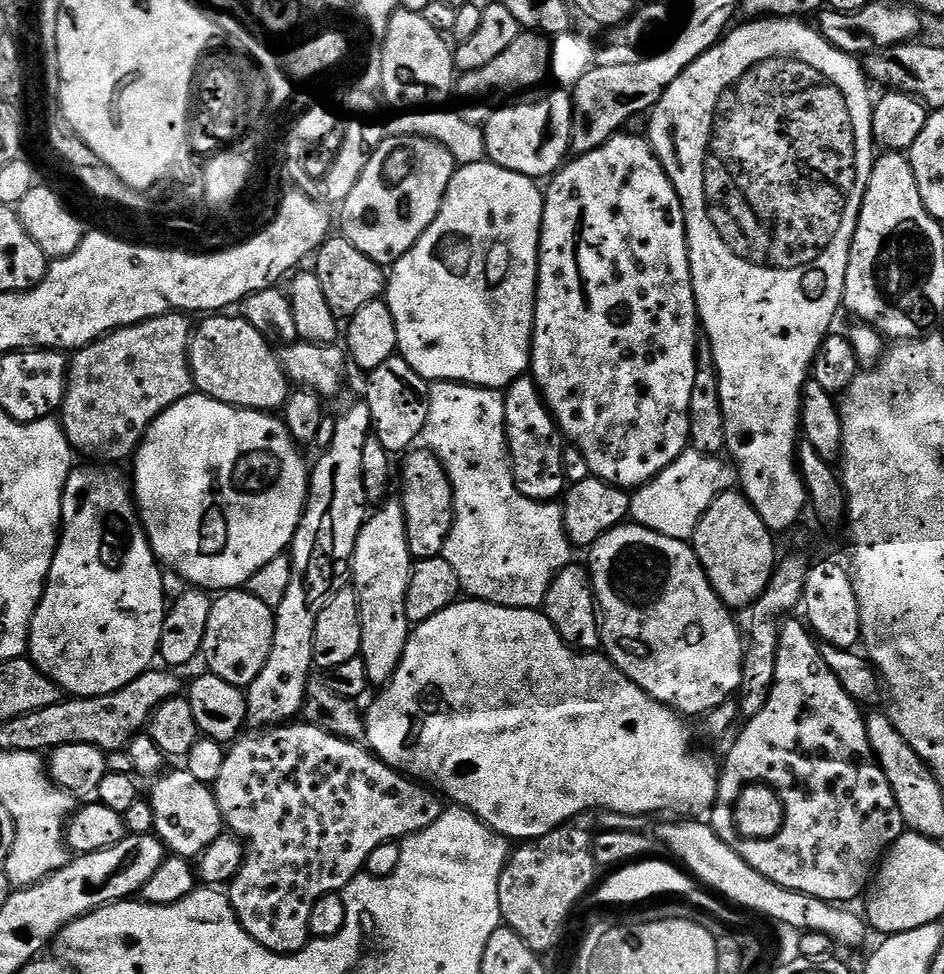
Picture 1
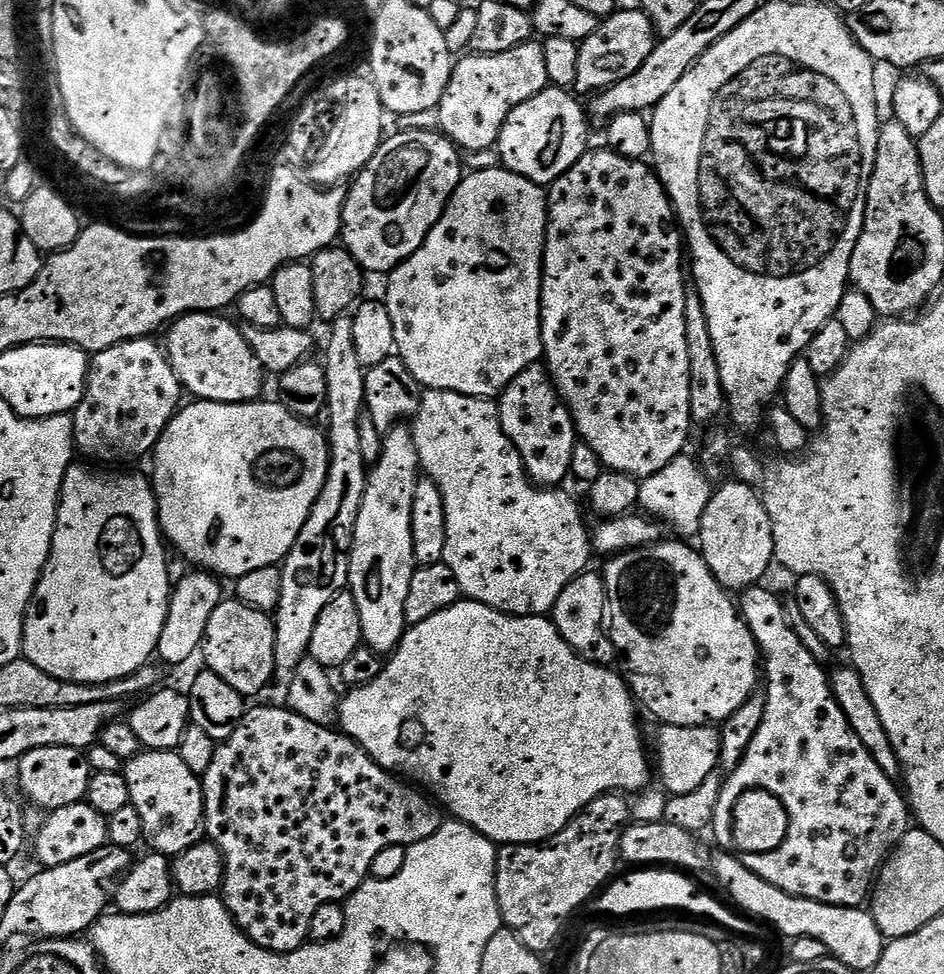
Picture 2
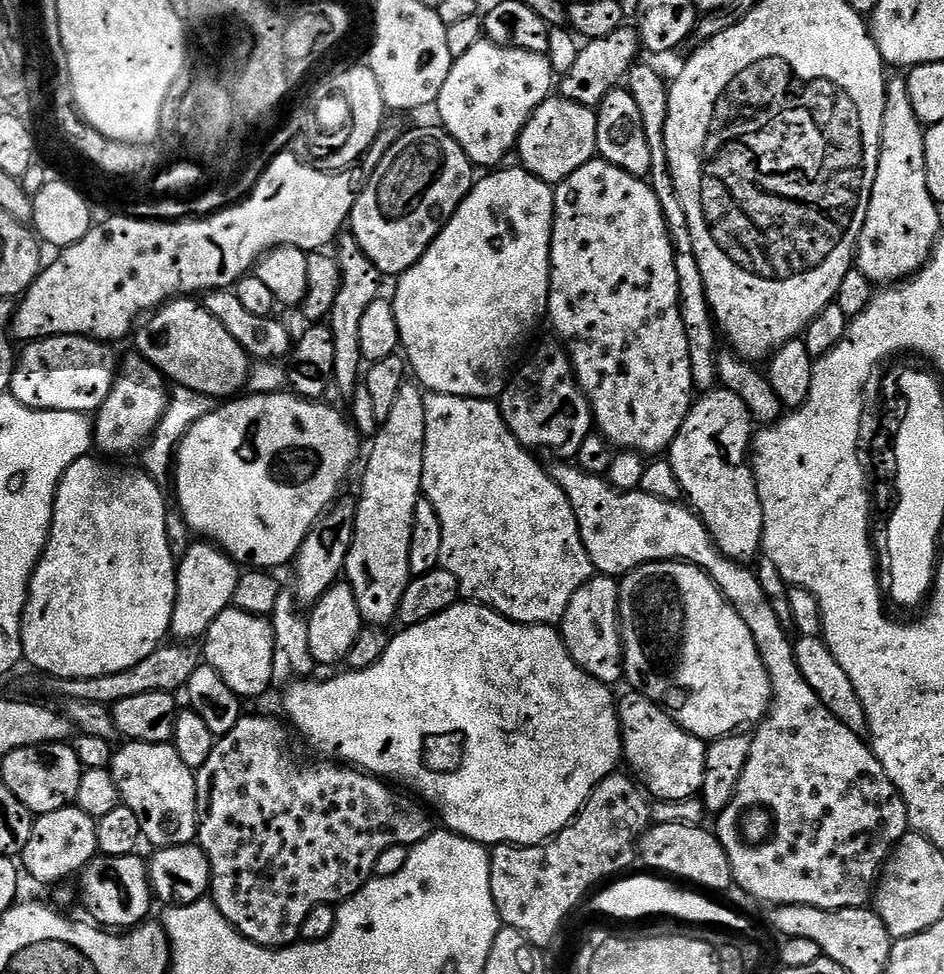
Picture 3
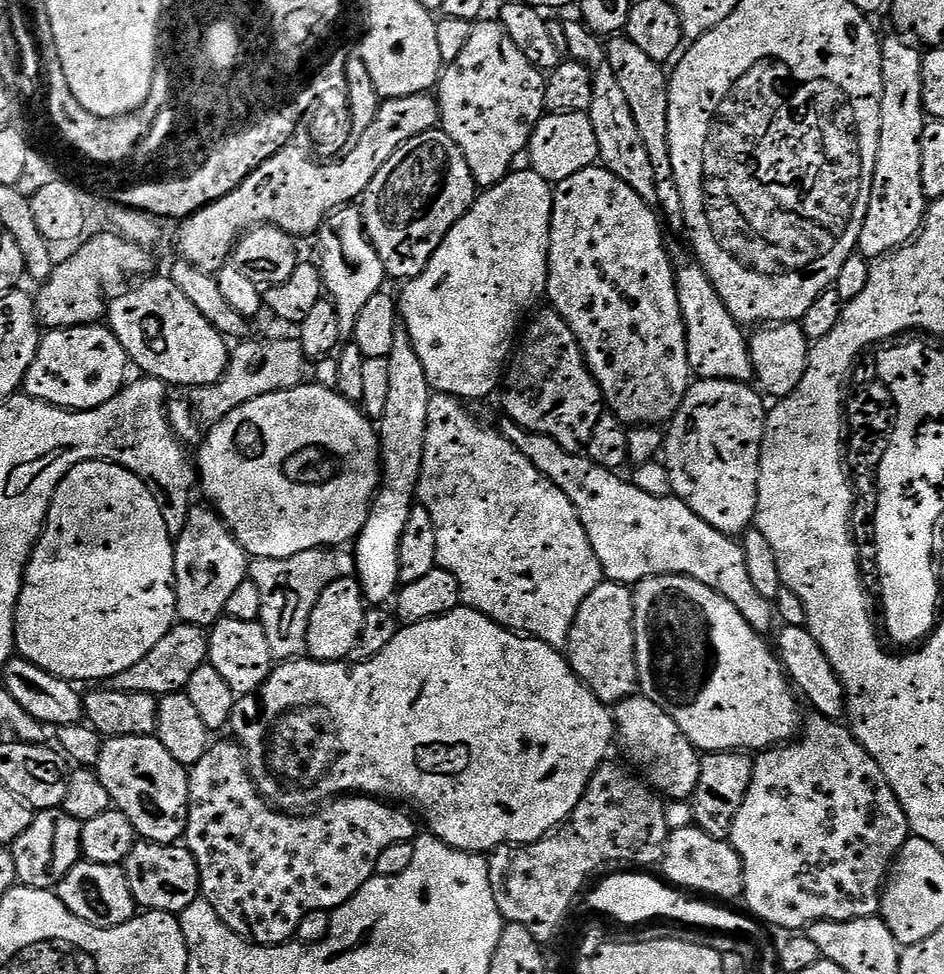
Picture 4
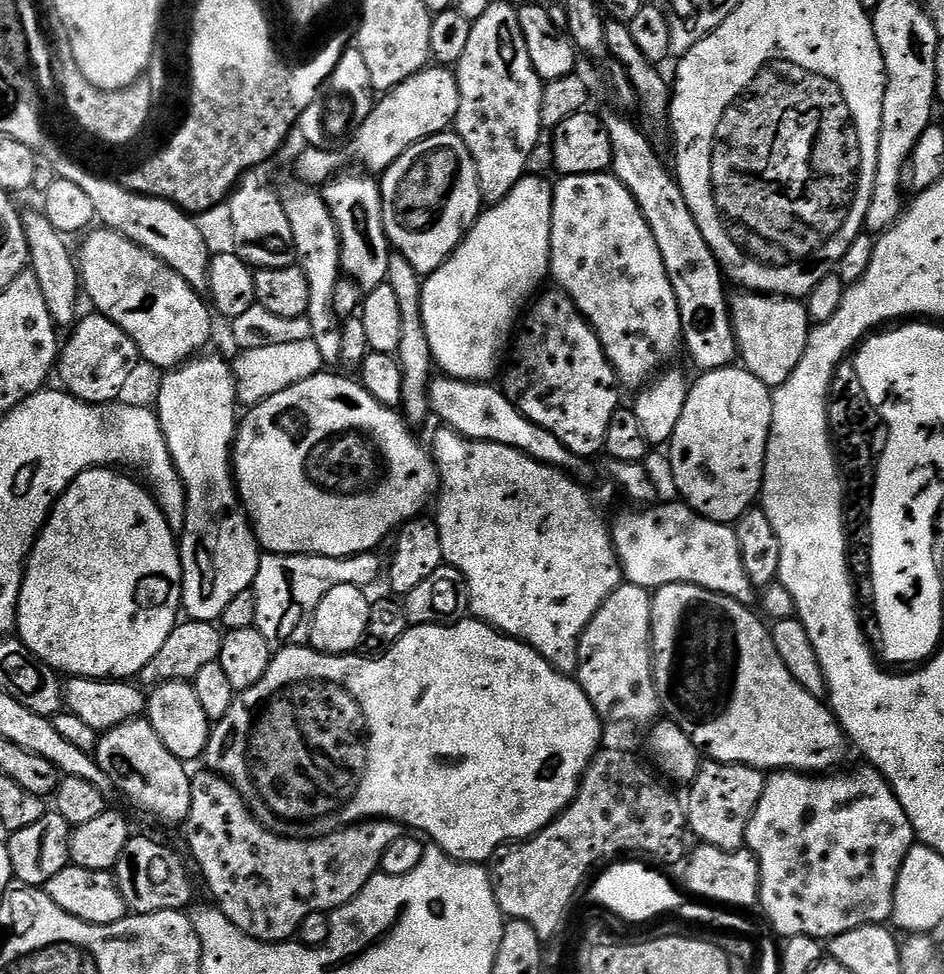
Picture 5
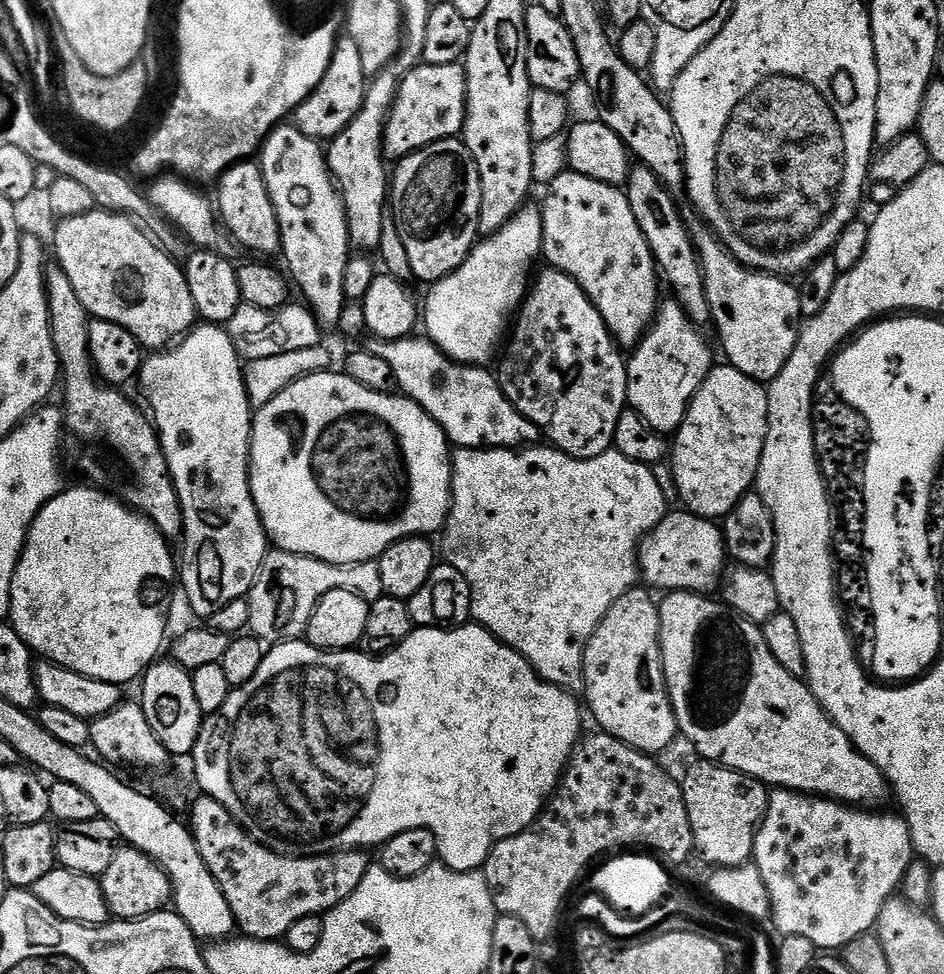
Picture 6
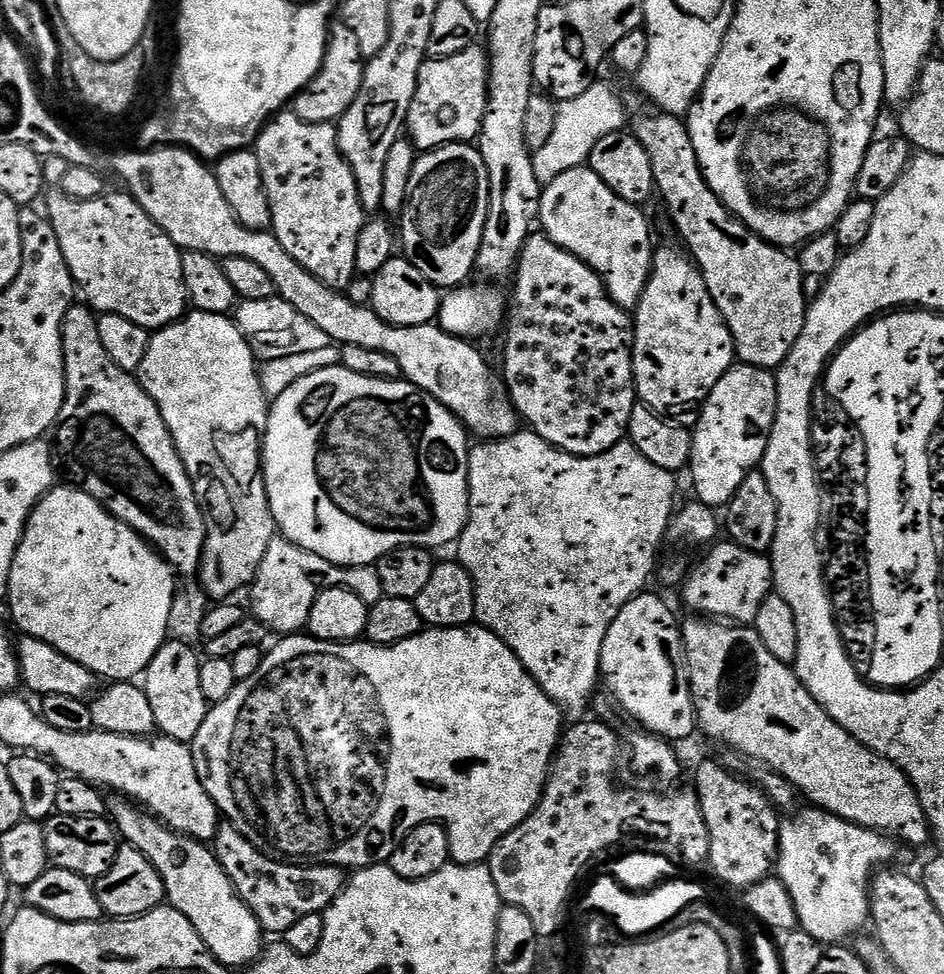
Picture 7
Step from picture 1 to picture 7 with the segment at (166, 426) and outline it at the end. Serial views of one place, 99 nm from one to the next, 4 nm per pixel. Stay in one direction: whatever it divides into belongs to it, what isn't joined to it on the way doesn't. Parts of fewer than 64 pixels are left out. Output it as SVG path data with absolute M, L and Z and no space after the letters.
M342 366L323 368L306 378L298 378L286 394L275 397L268 410L268 429L264 431L262 445L262 471L268 495L268 509L276 520L279 535L285 540L302 546L302 550L326 558L343 568L362 568L375 565L390 550L399 548L426 548L437 550L455 545L468 521L468 453L470 433L463 422L446 406L442 406L430 394L423 392L406 379L383 380L366 378L366 374L354 374Z

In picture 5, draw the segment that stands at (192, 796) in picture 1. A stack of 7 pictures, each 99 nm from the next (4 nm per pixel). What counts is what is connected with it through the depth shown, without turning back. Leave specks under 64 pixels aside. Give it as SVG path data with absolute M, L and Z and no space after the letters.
M146 718L128 720L125 724L114 726L109 732L103 733L97 739L94 759L98 767L106 774L112 783L113 789L124 796L140 812L145 812L152 820L160 824L183 825L190 812L190 790L192 789L192 776L187 772L185 761L179 760L166 746L162 746L162 738L154 734L150 722Z

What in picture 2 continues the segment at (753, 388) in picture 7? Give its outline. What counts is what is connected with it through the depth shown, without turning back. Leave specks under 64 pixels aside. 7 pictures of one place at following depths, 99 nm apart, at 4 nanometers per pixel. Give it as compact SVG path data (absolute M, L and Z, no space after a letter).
M735 482L724 484L716 493L707 497L704 513L700 516L700 531L698 533L698 551L706 566L714 574L714 578L725 590L732 594L739 594L745 588L755 588L768 572L768 567L773 567L776 555L774 554L774 526L770 522L770 514L766 510L763 499L750 484Z

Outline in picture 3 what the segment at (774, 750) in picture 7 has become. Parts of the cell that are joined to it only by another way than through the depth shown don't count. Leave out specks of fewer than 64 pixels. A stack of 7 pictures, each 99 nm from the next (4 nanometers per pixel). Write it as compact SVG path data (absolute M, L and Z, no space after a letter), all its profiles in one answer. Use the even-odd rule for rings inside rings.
M660 560L656 564L643 564L634 570L630 570L619 581L619 585L620 623L622 625L622 639L624 642L624 674L627 683L632 683L631 687L633 689L639 690L654 703L660 705L661 708L672 716L673 722L678 727L684 728L685 731L696 735L698 739L705 742L711 742L723 736L731 736L737 730L747 729L744 728L747 724L756 726L763 721L772 702L772 683L768 677L768 667L765 666L758 654L758 646L754 642L754 634L750 634L750 626L746 626L746 622L742 622L742 618L738 618L738 610L734 610L734 606L728 604L727 598L721 594L718 586L701 568L693 564L685 564L682 560ZM636 616L684 616L684 621L680 624L680 632L660 632L653 638L652 644L656 647L657 654L660 655L657 660L652 660L651 654L644 649L644 644L640 641L639 634L636 633Z

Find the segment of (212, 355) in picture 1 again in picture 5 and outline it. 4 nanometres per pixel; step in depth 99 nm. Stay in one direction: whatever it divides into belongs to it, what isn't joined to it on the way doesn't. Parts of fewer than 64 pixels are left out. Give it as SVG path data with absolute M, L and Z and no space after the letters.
M100 226L89 231L84 238L80 252L78 248L78 267L83 295L92 299L92 304L96 307L93 309L99 315L110 318L110 322L114 322L122 330L126 330L126 334L130 334L130 338L138 346L141 357L147 363L149 360L154 367L160 368L159 370L171 370L207 349L204 347L212 336L214 316L201 293L195 292L181 276L170 270L170 266L163 264L154 254L130 242L122 234Z

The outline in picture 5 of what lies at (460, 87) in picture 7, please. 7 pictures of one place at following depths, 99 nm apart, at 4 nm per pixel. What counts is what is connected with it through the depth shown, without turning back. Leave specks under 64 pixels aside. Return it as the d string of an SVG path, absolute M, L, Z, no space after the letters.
M444 66L426 67L379 99L367 109L350 145L353 158L364 163L363 171L368 174L383 174L394 161L402 158L410 145L449 131L455 125L458 114L456 73Z

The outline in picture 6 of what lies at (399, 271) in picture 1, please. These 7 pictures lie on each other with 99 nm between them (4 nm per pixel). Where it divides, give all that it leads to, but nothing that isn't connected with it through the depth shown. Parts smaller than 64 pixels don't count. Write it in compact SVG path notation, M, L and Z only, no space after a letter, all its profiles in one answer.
M532 207L521 208L514 214L514 218L510 218L510 222L506 222L506 226L485 235L473 248L466 262L458 266L458 270L429 287L432 289L428 292L428 301L423 301L422 304L422 328L428 331L425 332L427 339L437 344L451 360L456 360L459 364L491 365L491 360L497 359L496 347L499 346L500 339L502 344L514 313L524 302L526 289L534 276L532 263L541 259L544 247L544 214L539 207Z

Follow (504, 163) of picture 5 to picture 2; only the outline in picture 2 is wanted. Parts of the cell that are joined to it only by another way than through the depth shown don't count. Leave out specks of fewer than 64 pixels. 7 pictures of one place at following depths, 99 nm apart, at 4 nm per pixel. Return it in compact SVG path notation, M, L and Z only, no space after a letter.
M543 43L519 44L514 50L489 56L465 55L455 61L452 77L440 99L439 131L468 154L496 148L510 110L522 106L522 102L534 98L534 94L547 87Z

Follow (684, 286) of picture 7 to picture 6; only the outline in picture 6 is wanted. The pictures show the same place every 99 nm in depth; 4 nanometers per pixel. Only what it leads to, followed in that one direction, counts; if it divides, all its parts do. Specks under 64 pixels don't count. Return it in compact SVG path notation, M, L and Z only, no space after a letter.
M676 298L661 303L656 319L627 357L628 404L631 411L642 414L654 430L674 434L686 418L688 407L704 379L712 373L712 348L695 320Z

